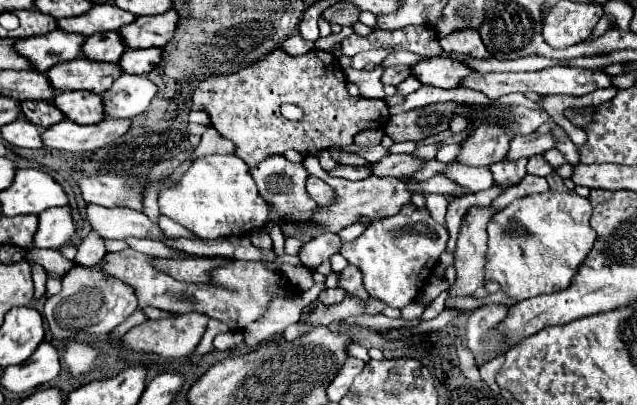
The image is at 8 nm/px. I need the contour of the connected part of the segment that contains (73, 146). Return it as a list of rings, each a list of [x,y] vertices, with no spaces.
[[[106,118],[106,122],[82,126],[70,120],[62,120],[44,130],[44,146],[66,150],[66,152],[88,152],[112,144],[116,138],[124,136],[132,126],[132,120]]]

